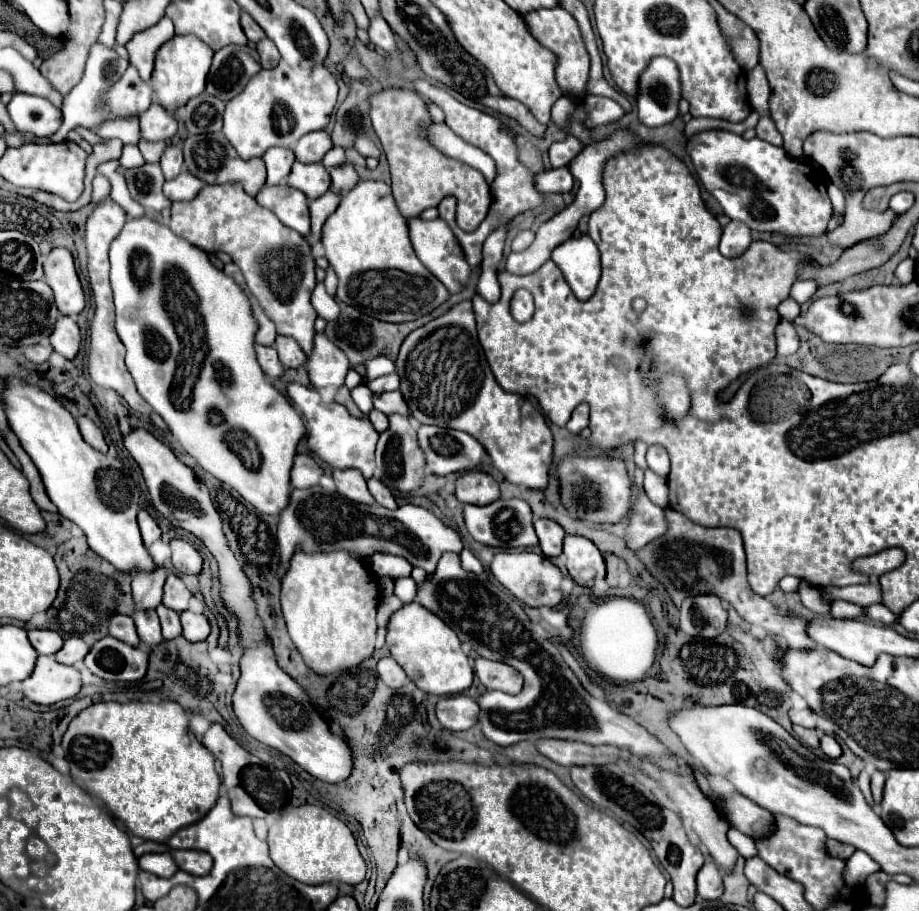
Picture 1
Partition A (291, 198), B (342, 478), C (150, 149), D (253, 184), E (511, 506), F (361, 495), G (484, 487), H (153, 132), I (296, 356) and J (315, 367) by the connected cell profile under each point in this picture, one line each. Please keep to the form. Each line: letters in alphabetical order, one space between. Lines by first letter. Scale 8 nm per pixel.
A
B F
C
D
E
G
H
I
J

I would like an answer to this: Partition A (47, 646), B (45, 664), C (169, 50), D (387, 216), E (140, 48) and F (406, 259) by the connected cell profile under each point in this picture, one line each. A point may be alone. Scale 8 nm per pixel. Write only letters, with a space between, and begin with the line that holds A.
A
B
C
D F
E

